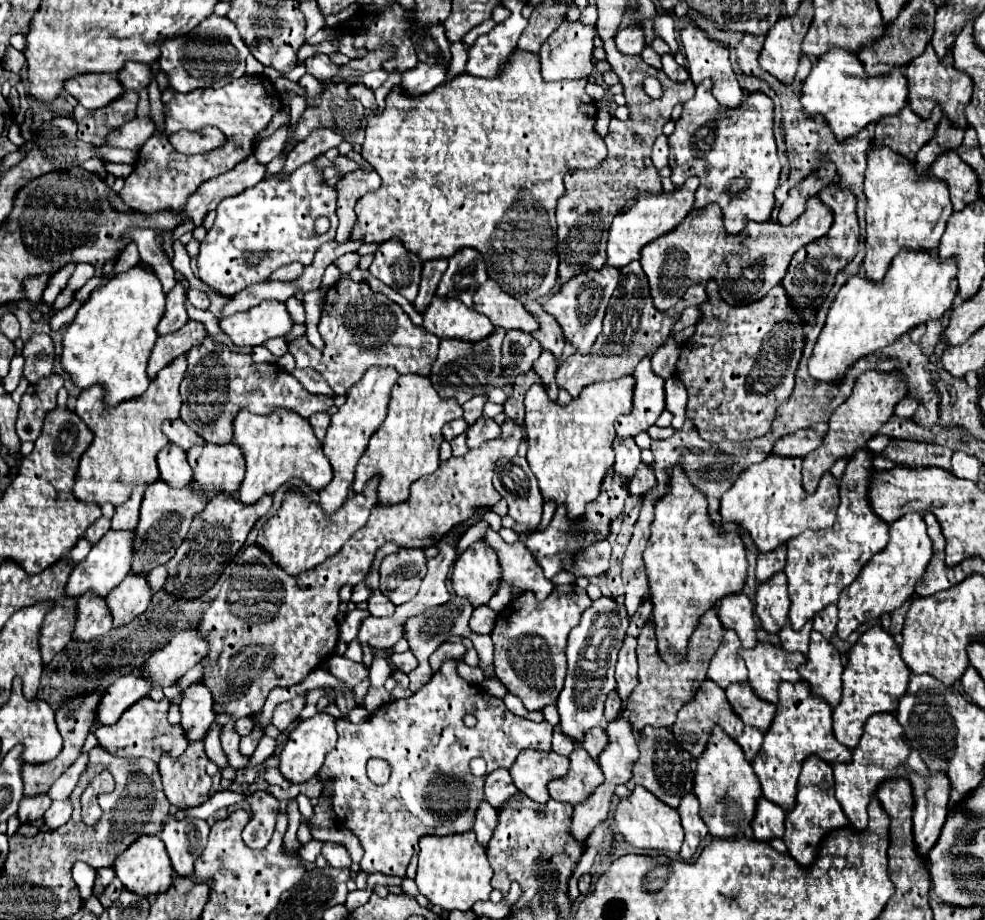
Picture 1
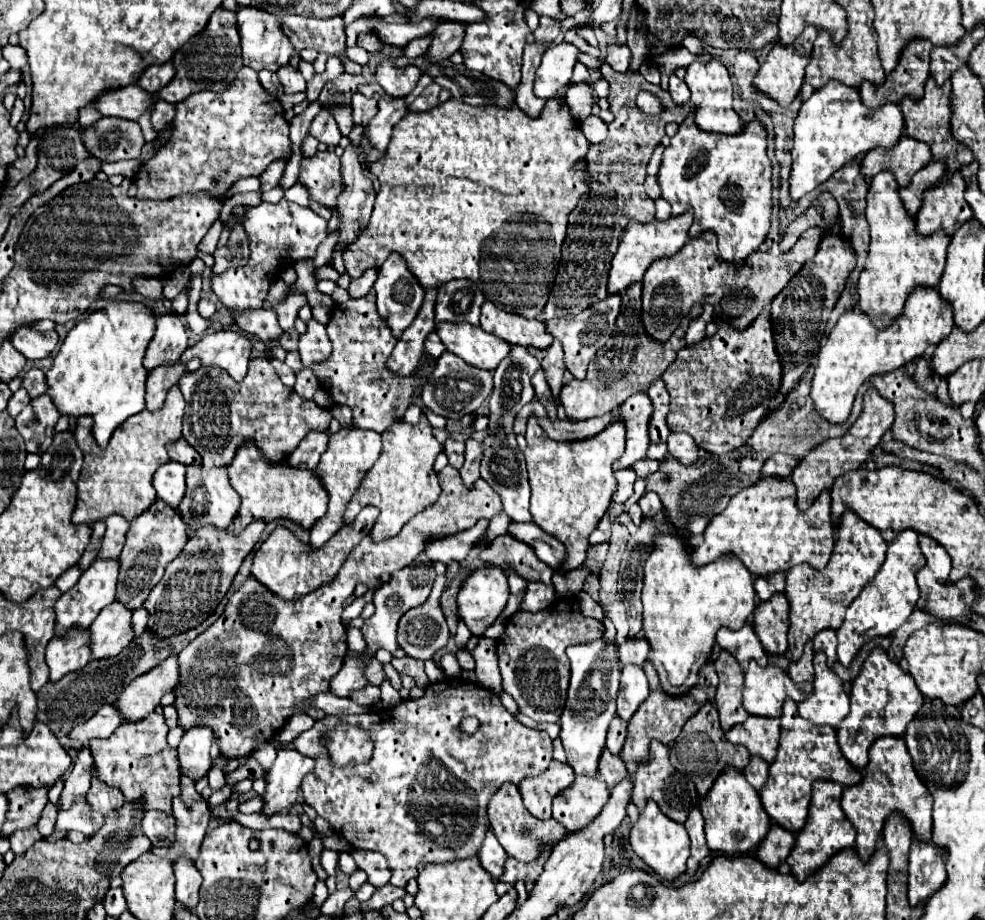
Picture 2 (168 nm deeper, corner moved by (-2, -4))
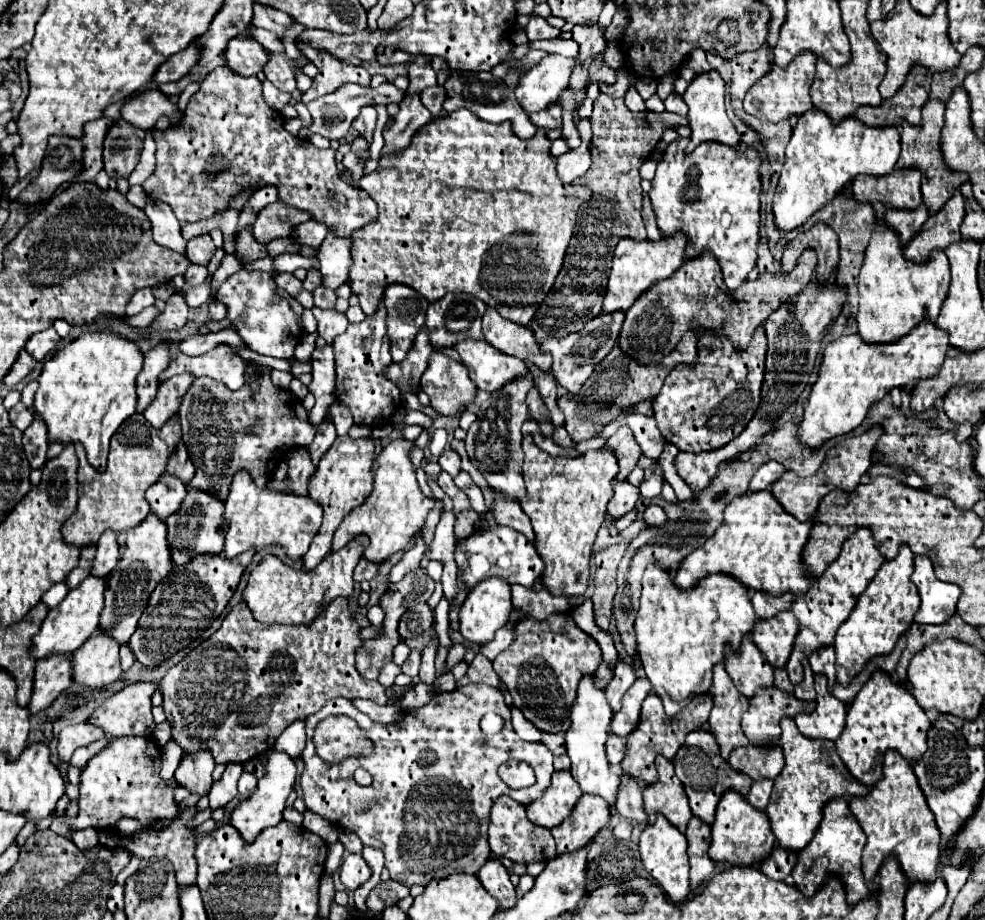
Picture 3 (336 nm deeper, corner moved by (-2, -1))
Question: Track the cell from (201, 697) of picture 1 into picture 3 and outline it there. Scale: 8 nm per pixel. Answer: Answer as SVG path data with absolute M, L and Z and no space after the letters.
M201 750L199 754L193 754L193 756L187 756L181 760L181 764L175 772L175 780L179 782L179 786L187 788L191 794L207 796L207 792L213 784L213 778L211 778L213 768L215 768L215 762L213 762L211 754Z

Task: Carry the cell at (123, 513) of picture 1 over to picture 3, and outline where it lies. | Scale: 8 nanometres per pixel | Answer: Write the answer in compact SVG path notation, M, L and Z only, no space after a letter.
M107 532L107 534L103 534L103 538L99 538L97 554L95 554L93 568L91 568L91 576L107 578L113 572L113 568L117 566L119 546L117 546L115 538L117 538L115 532Z

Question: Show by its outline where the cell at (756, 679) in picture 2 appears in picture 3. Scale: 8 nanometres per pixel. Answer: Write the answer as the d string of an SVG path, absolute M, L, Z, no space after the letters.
M771 686L759 698L751 698L749 710L743 714L743 732L753 746L777 746L781 738L781 718L795 718L813 708L813 702L799 702L795 696Z

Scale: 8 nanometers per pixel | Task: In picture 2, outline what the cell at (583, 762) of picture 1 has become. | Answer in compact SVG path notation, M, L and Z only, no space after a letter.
M577 775L573 785L561 791L553 801L553 819L565 825L567 831L583 829L591 823L607 803L609 789L597 777Z

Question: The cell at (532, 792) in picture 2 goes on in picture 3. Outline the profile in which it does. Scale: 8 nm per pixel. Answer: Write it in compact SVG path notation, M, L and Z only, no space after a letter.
M569 770L555 772L551 786L545 790L543 798L527 806L527 816L533 824L551 830L571 816L581 794L583 792L579 790L579 784L571 778Z

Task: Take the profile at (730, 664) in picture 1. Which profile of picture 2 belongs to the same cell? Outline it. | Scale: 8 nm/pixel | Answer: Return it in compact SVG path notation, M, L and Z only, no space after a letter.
M725 649L719 651L715 669L719 673L719 685L717 685L717 695L715 695L715 705L719 709L719 717L723 721L723 729L731 729L731 725L739 725L747 719L747 711L743 709L741 695L743 695L743 681L745 673L741 665L737 663L731 653Z

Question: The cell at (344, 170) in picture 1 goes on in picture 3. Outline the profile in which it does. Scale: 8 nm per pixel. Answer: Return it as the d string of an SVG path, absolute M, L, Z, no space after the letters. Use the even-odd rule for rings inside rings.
M227 66L211 70L205 76L205 80L201 82L199 92L191 96L187 110L185 110L183 126L169 128L169 130L155 130L153 138L157 144L157 152L155 152L157 168L143 182L143 188L151 200L169 204L181 224L207 220L215 212L225 210L231 196L237 196L239 190L263 188L265 184L267 186L271 184L277 188L279 202L283 202L285 206L309 212L313 220L325 224L327 230L335 232L341 238L351 236L355 230L363 228L365 224L375 222L375 218L377 218L377 204L371 200L371 196L365 194L365 190L355 190L353 186L347 186L339 180L335 158L333 158L335 150L331 150L331 148L321 150L321 148L313 146L309 140L291 136L283 128L281 114L277 110L269 108L263 100L261 84L259 84L257 76L243 78L243 76L237 76L231 70L227 70ZM331 192L343 192L347 198L347 204L337 206L337 208L331 206L331 200L329 200Z

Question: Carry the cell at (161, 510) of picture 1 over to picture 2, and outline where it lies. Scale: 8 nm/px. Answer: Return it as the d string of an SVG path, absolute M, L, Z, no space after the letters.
M157 499L149 509L143 511L143 515L135 517L131 521L131 527L127 531L127 541L125 547L119 555L121 561L121 573L119 573L119 585L117 585L117 599L127 601L131 609L137 609L151 589L161 581L163 571L173 557L179 555L183 545L187 543L187 523L183 521L181 513L169 505L165 505L161 499Z

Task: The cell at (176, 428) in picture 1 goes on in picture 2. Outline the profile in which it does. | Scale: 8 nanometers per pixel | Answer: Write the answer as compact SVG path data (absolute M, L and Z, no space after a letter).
M181 437L173 443L167 445L167 453L169 453L169 459L173 461L179 461L179 463L185 463L185 465L199 465L201 463L201 457L195 449L191 449L191 445Z

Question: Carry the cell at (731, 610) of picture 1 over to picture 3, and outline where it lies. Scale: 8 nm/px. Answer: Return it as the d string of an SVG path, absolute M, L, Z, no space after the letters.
M743 638L743 650L739 654L727 654L725 670L737 690L749 700L759 688L771 688L773 684L773 668L767 666L767 660L749 638Z

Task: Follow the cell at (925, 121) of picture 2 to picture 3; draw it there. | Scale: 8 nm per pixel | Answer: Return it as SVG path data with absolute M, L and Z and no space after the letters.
M929 100L923 106L921 126L913 128L913 126L903 124L903 132L901 132L901 160L897 162L897 170L915 168L921 172L921 194L923 194L923 204L929 210L929 216L937 214L945 206L945 202L955 194L955 190L959 190L959 186L967 182L967 174L955 174L945 168L943 154L939 148L939 136L943 130L943 114L945 114L945 106L941 102Z

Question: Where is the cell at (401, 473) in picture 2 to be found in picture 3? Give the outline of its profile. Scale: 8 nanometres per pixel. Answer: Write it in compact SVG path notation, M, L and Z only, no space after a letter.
M393 440L385 450L381 450L379 458L373 464L373 476L375 476L375 488L367 504L361 508L355 508L339 526L339 532L335 532L331 552L343 548L357 536L367 536L369 546L365 550L365 558L373 564L387 562L393 554L403 552L405 546L411 542L411 538L423 528L425 518L429 510L433 508L433 500L425 498L417 478L415 468L409 460L409 450L413 448L413 442L409 440Z

